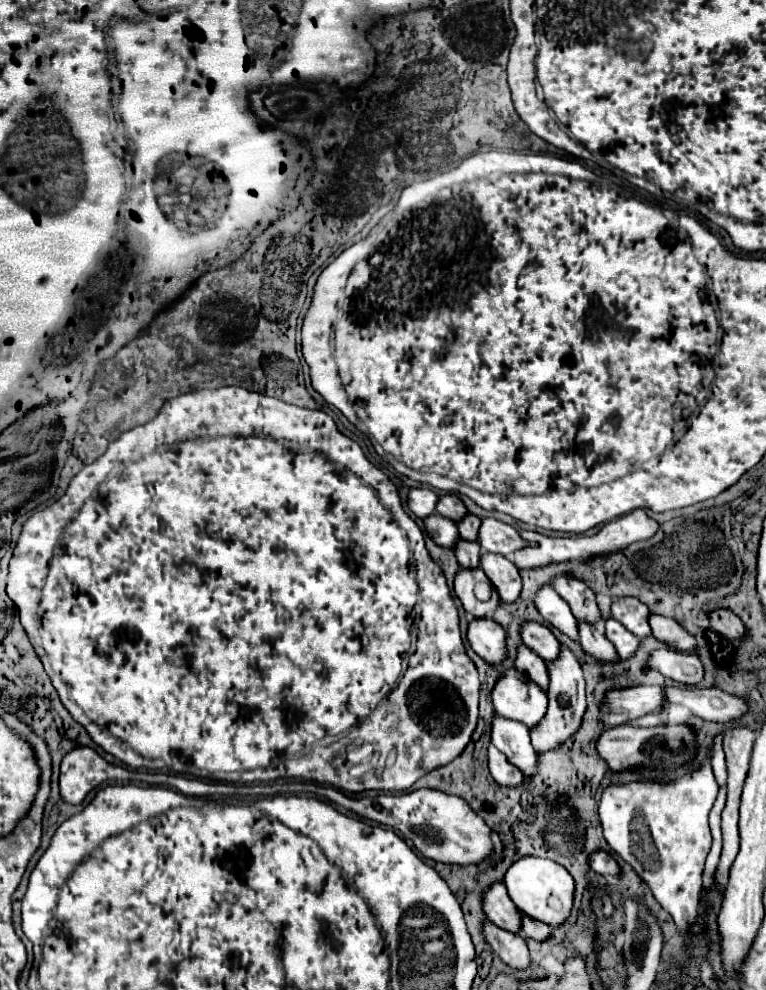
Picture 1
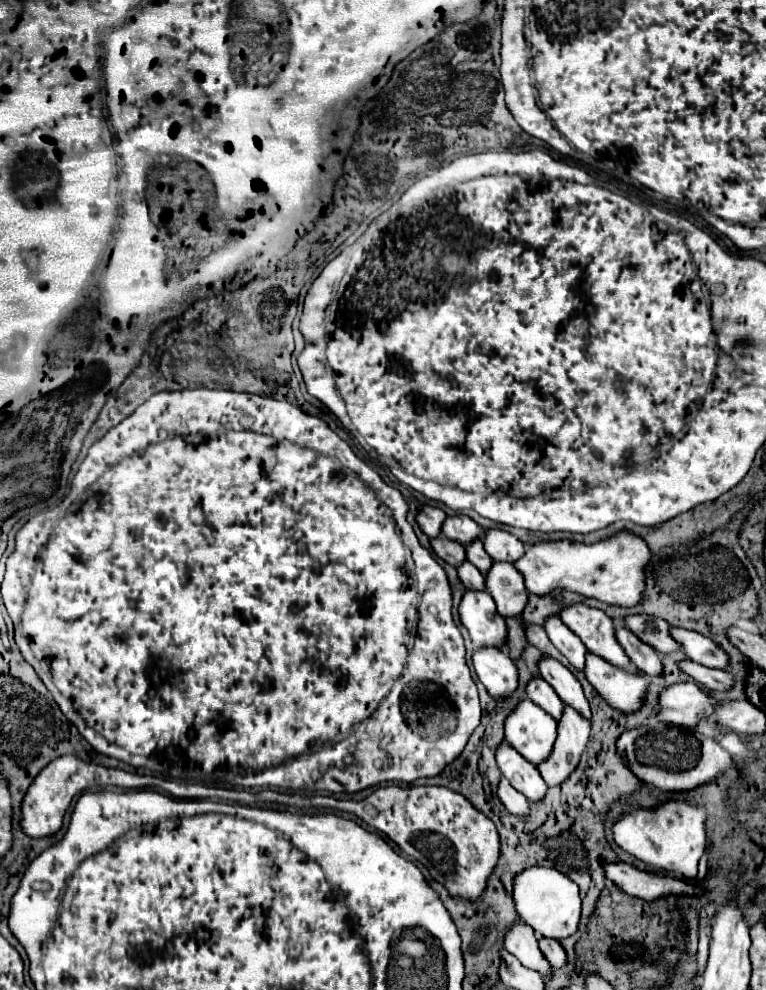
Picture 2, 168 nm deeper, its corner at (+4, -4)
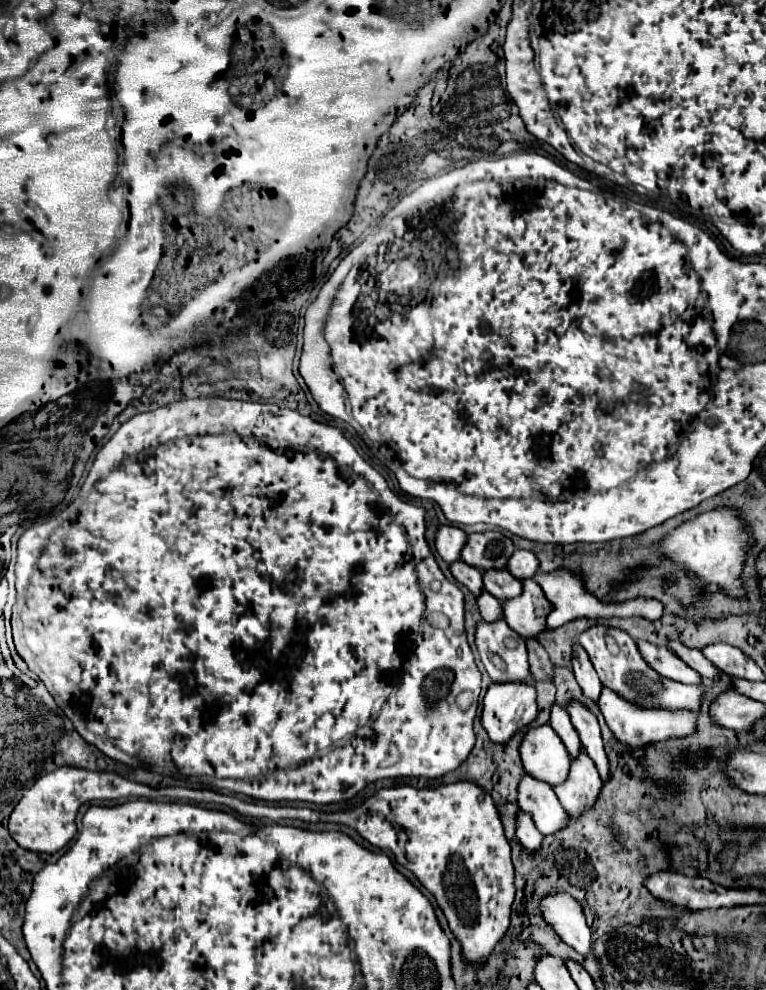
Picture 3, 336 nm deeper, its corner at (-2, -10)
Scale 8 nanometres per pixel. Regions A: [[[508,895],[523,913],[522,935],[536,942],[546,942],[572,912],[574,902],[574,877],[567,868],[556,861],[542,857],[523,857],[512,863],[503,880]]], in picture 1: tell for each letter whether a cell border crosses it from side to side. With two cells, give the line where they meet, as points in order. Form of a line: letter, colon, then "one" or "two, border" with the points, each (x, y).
A: two, border (523, 913), (525, 912), (530, 917), (547, 923), (554, 928)

